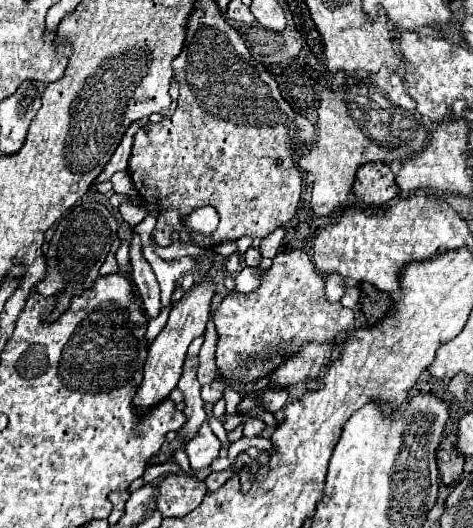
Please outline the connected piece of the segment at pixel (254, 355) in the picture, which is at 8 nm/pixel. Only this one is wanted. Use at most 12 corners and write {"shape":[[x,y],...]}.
{"shape":[[304,251],[214,311],[220,381],[266,377],[304,343],[354,331]]}

